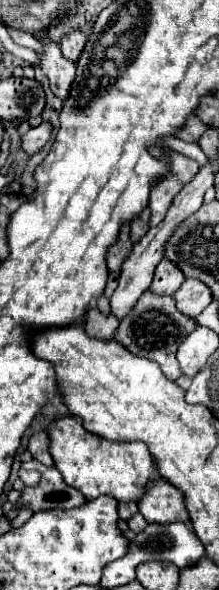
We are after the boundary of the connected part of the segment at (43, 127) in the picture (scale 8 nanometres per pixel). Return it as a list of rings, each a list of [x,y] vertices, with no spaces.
[[[41,122],[39,126],[31,128],[31,130],[23,136],[23,140],[21,140],[23,150],[25,150],[29,156],[37,154],[37,152],[47,144],[47,140],[51,138],[51,132],[53,132],[53,124],[51,124],[51,122]]]

